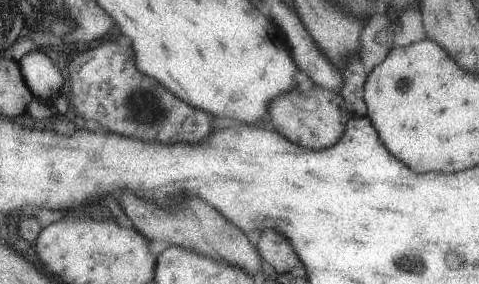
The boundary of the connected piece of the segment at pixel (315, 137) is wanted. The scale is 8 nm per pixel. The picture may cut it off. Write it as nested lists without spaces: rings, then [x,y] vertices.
[[[317,85],[309,92],[298,87],[285,95],[279,95],[271,101],[269,114],[274,129],[281,135],[301,147],[319,151],[337,145],[347,129],[348,122],[354,116],[341,93]]]

